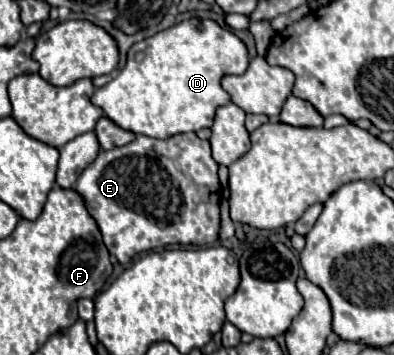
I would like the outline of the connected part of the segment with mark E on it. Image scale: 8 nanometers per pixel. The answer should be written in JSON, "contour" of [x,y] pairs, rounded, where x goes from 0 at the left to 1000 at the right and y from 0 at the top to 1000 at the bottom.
{"contour":[[[492,372],[447,377],[442,389],[396,394],[345,383],[330,406],[259,423],[249,445],[203,490],[188,530],[218,575],[223,603],[244,620],[259,676],[305,744],[325,744],[345,715],[376,710],[401,687],[416,693],[538,693],[558,642],[558,513],[553,462],[533,434],[533,400],[508,394]]]}

